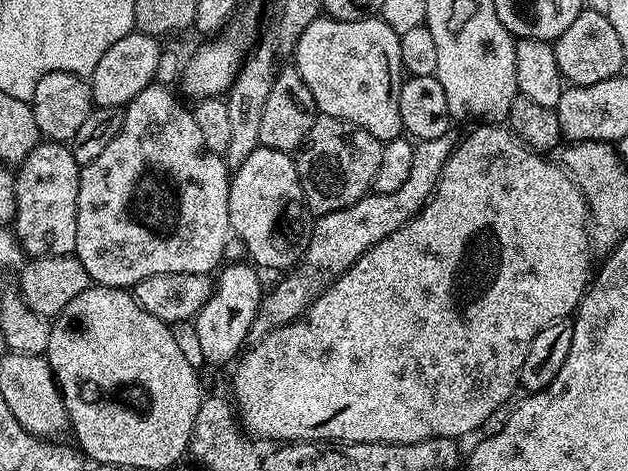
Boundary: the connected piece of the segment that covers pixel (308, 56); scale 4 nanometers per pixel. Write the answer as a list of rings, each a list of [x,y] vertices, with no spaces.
[[[327,16],[314,19],[302,36],[298,36],[294,65],[302,80],[306,80],[306,88],[310,88],[310,96],[314,96],[317,111],[321,115],[362,128],[383,143],[401,137],[404,125],[402,112],[398,112],[398,96],[406,69],[400,39],[401,35],[396,34],[394,28],[390,28],[390,24],[386,24],[379,16],[362,20],[338,20]]]

